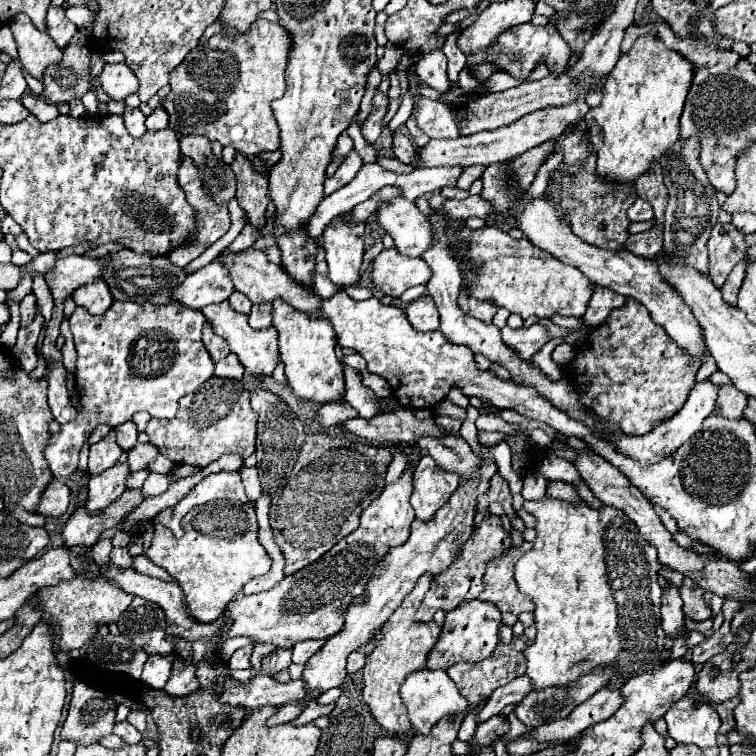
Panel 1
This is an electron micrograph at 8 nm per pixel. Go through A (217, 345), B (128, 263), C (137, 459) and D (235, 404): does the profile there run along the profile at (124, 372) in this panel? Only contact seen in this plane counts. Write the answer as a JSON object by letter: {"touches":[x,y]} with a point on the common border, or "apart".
{"A":{"touches":[204,343]},"B":{"touches":[145,302]},"C":"apart","D":{"touches":[180,399]}}

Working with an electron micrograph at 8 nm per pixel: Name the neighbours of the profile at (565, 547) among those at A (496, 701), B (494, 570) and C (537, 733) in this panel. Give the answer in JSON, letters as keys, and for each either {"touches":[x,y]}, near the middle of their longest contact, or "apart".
{"A":{"touches":[530,680]},"B":{"touches":[516,581]},"C":{"touches":[611,689]}}

